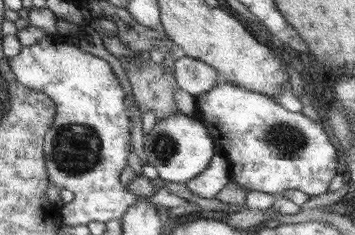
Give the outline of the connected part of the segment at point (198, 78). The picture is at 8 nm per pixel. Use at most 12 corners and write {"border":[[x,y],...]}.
{"border":[[186,55],[176,60],[178,87],[193,97],[221,80],[213,67]]}

